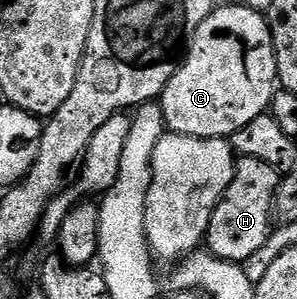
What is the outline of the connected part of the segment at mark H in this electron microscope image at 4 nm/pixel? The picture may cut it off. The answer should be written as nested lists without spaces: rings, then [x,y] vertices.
[[[239,156],[236,159],[233,180],[213,210],[205,237],[206,251],[218,260],[243,265],[270,238],[276,186],[276,181],[271,180],[271,176],[273,177],[273,169],[265,166],[265,162],[257,162],[257,158]]]

